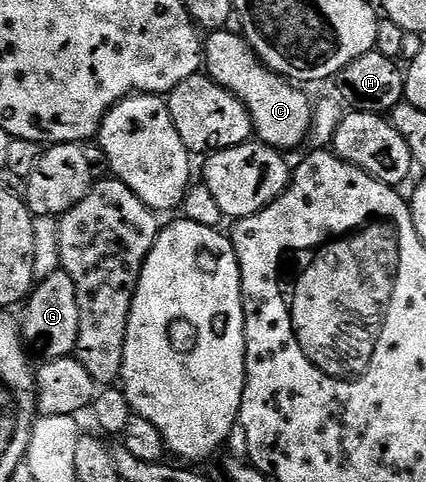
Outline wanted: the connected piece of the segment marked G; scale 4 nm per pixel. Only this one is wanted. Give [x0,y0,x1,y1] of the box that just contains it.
[18,270,79,360]

